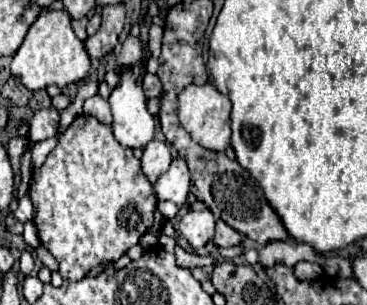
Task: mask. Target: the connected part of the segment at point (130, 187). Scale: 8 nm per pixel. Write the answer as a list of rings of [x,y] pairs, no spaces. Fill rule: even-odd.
[[[80,114],[58,138],[56,148],[36,172],[30,198],[36,210],[34,224],[38,228],[40,242],[56,258],[62,278],[74,282],[82,280],[92,268],[118,260],[130,246],[138,244],[140,236],[150,228],[154,216],[154,192],[140,168],[140,160],[130,148],[124,148],[116,142],[106,124],[100,124],[96,118],[86,114]]]

